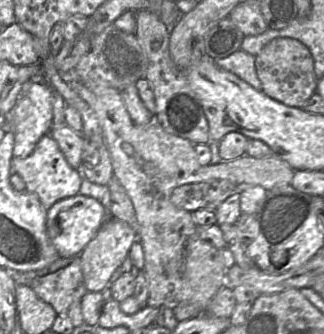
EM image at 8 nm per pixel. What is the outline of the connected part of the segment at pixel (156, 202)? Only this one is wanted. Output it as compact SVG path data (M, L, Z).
M87 87L95 97L95 111L102 127L102 136L109 151L114 177L126 190L137 216L137 233L144 250L144 273L148 280L149 300L147 305L174 308L180 302L190 302L202 309L203 313L215 294L224 286L226 267L220 250L202 241L197 235L197 225L192 212L174 206L170 197L172 191L186 184L208 180L229 180L238 187L261 186L271 190L277 186L291 184L295 170L275 154L254 158L243 155L232 161L222 161L214 165L201 165L194 147L187 139L178 137L164 130L155 120L146 125L136 125L120 95L120 90L113 87Z

